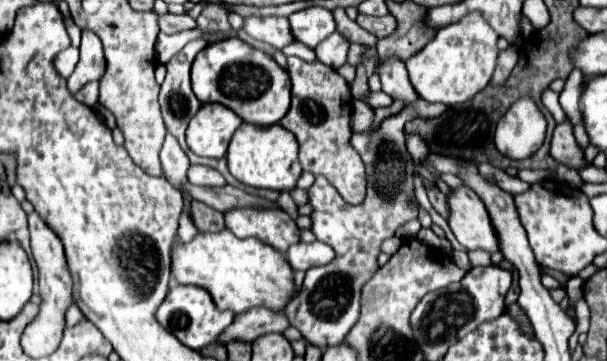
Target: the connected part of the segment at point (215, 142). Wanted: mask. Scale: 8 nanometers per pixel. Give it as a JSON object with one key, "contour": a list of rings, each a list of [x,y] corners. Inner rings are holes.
{"contour":[[[203,104],[187,126],[187,144],[197,156],[223,158],[241,122],[243,120],[233,110],[221,104]]]}

